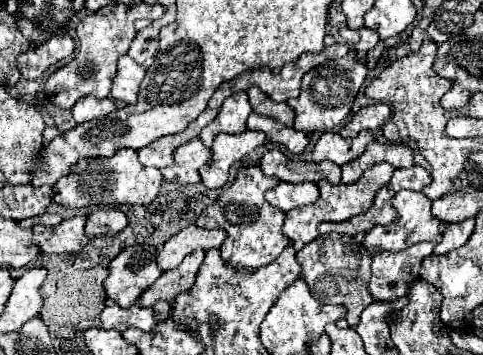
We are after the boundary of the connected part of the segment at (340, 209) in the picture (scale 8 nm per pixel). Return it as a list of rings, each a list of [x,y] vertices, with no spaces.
[[[380,162],[372,168],[368,168],[362,178],[358,182],[352,182],[352,184],[328,184],[326,180],[320,180],[318,182],[318,188],[320,188],[320,198],[310,204],[310,206],[302,206],[302,208],[294,208],[286,214],[286,220],[284,220],[284,232],[290,236],[292,242],[302,242],[302,244],[308,244],[312,242],[316,236],[318,236],[318,224],[320,222],[344,222],[352,216],[358,216],[362,212],[366,212],[372,202],[374,202],[374,196],[376,192],[386,186],[392,178],[392,172],[396,168],[386,164],[386,162]]]

